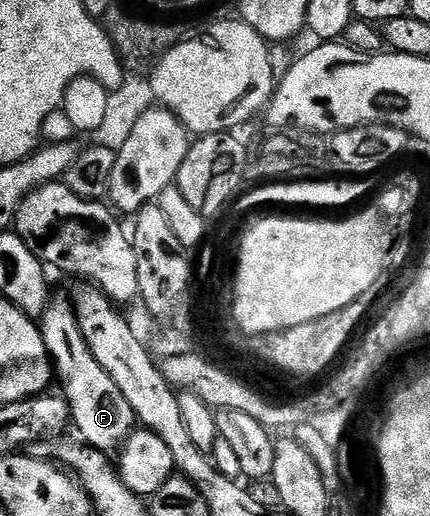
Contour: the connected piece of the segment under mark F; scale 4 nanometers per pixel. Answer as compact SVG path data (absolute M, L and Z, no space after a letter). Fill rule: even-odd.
M54 296L40 317L39 326L56 380L59 383L61 381L62 394L69 402L72 424L80 433L78 436L99 451L111 453L118 450L136 428L136 415L120 392L119 385L115 384L91 353L91 347L79 328L72 300L68 296Z

